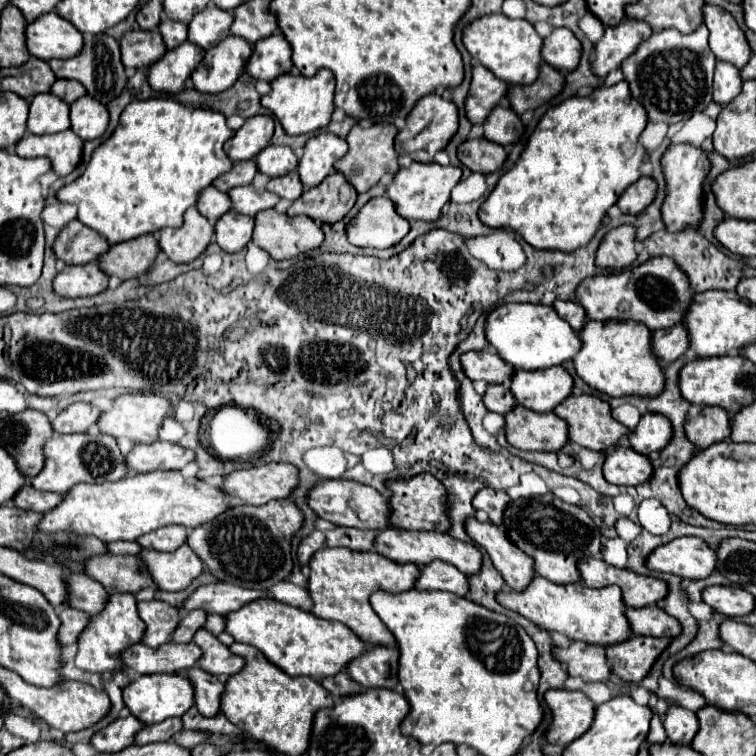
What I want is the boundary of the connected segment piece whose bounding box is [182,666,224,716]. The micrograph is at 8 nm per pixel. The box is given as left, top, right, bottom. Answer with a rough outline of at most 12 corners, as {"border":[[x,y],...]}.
{"border":[[198,666],[182,670],[202,716],[220,710],[224,680]]}

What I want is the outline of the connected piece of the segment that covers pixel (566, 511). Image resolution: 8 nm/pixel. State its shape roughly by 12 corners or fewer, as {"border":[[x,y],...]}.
{"border":[[550,492],[506,506],[500,528],[536,574],[578,582],[600,528]]}

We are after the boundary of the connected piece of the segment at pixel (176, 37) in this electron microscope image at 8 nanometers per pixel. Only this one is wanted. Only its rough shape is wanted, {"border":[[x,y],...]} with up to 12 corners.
{"border":[[164,18],[160,34],[172,50],[188,40],[188,26]]}

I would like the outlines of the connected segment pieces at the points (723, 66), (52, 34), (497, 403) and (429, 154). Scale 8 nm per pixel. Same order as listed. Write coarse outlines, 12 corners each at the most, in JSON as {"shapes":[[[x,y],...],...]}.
{"shapes":[[[718,62],[714,102],[726,106],[742,92],[740,70]],[[56,12],[26,28],[30,54],[46,62],[76,56],[82,34]],[[504,384],[488,386],[484,404],[490,412],[506,414],[514,396]],[[424,96],[396,136],[400,156],[430,164],[456,134],[456,104]]]}

